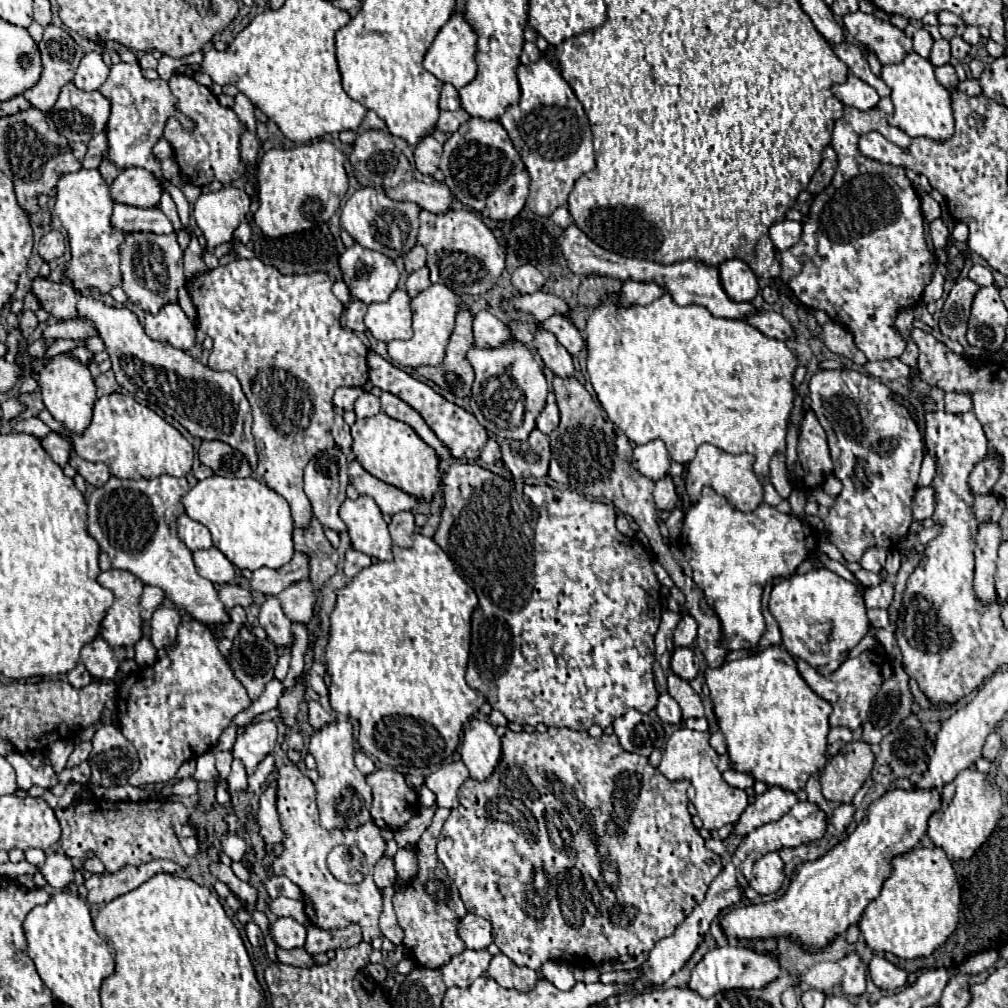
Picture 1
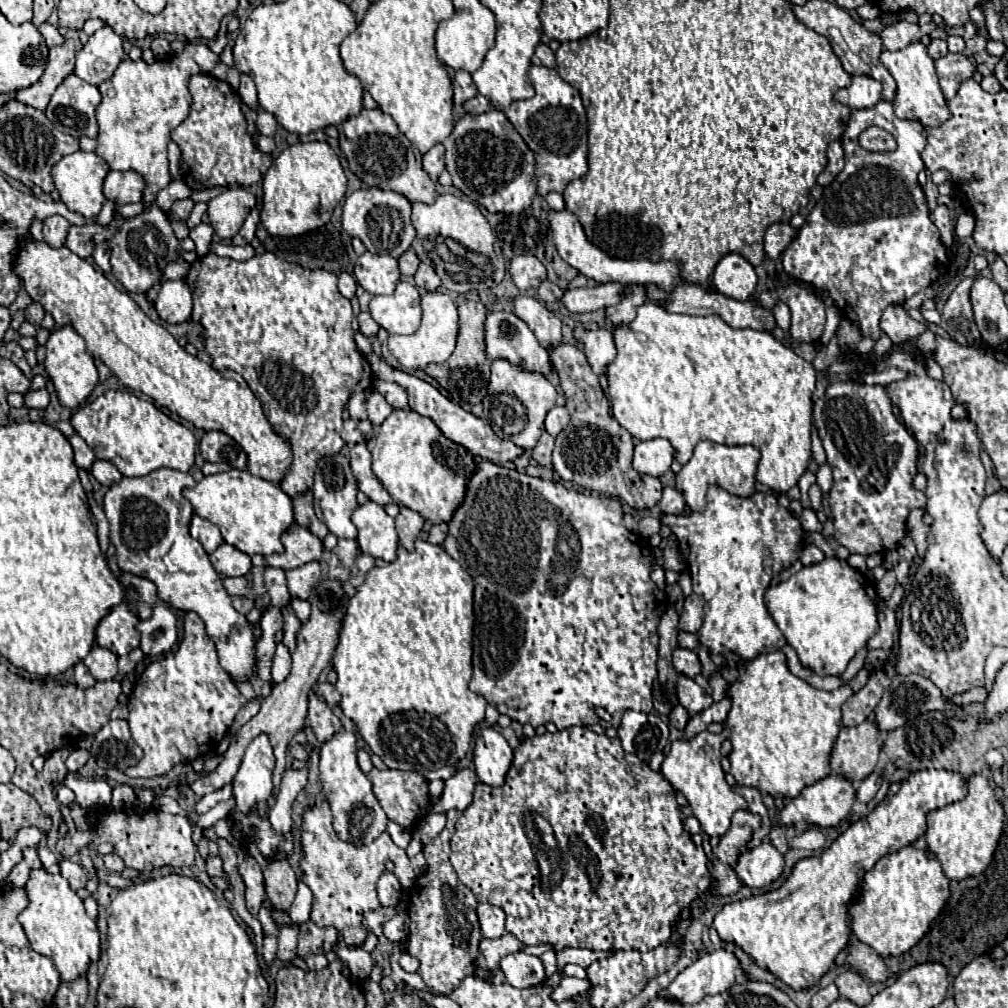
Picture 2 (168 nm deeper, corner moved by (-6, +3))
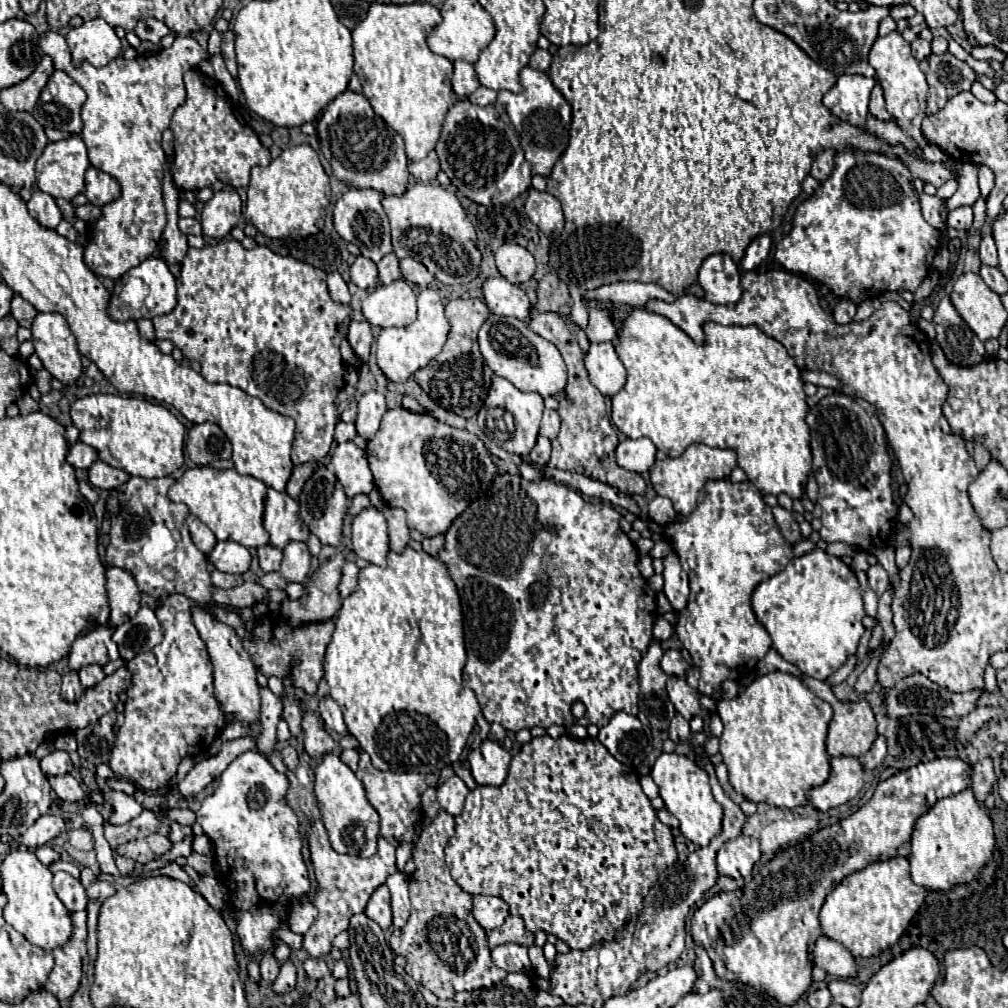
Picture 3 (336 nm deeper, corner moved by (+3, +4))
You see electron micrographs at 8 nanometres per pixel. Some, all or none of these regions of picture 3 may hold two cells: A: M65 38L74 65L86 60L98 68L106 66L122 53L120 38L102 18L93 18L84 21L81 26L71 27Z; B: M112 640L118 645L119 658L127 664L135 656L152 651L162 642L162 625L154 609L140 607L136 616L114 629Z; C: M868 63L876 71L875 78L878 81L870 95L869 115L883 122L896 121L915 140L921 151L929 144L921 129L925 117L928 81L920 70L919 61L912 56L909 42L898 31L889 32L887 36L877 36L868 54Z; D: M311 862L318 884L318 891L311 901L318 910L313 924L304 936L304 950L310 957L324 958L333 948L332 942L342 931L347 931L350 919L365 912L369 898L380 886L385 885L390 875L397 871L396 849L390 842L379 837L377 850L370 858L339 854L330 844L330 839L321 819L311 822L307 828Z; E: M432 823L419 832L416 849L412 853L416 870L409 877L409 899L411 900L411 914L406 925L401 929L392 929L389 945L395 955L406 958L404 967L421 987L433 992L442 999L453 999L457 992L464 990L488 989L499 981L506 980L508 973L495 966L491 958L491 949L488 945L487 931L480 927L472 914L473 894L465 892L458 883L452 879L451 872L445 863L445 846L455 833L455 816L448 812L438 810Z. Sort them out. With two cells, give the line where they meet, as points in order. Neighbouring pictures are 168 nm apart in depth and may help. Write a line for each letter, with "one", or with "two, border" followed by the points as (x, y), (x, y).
A: one
B: one
C: two, border (878, 81), (885, 109), (893, 120)
D: one
E: one

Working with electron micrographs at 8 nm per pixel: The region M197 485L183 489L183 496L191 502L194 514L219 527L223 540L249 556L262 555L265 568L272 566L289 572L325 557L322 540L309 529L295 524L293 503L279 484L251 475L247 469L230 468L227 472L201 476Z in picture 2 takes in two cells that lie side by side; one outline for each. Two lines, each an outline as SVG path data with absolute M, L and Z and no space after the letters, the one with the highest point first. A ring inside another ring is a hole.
M230 468L227 472L201 476L197 485L183 489L194 514L219 527L223 540L249 556L282 554L281 537L295 524L293 503L279 484L251 475L247 469Z
M293 524L293 527L281 537L281 542L284 553L264 557L265 568L272 566L274 569L289 572L290 569L302 567L310 561L321 562L321 555L326 555L322 540L304 526Z

